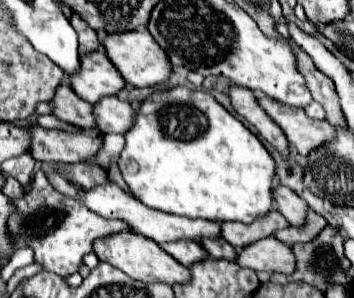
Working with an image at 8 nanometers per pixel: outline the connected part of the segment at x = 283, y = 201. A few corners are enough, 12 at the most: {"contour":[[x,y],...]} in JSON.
{"contour":[[284,185],[274,187],[276,209],[302,225],[308,203]]}

